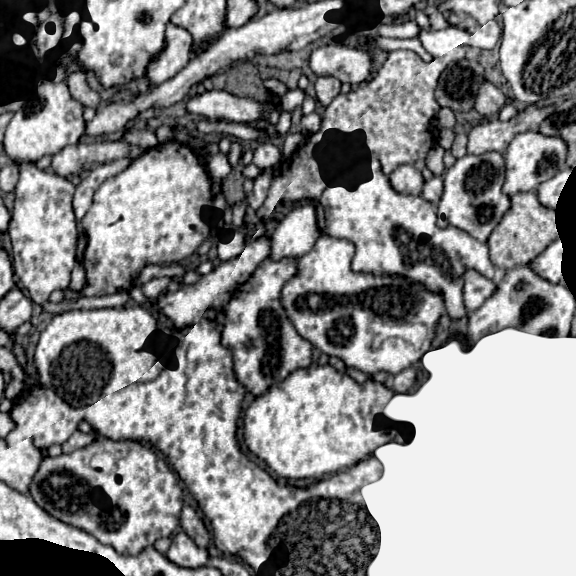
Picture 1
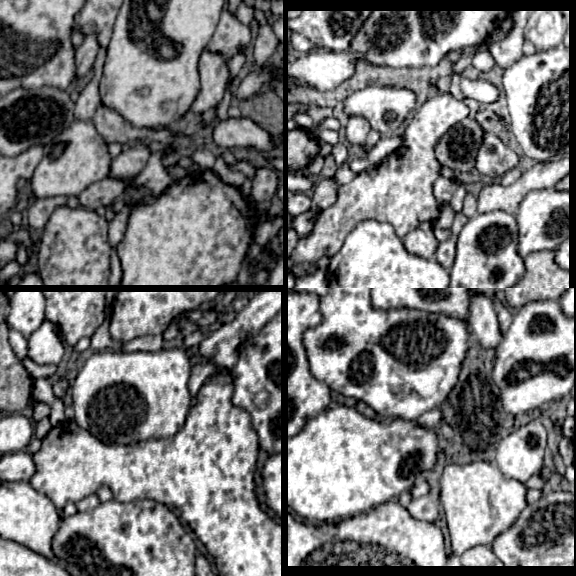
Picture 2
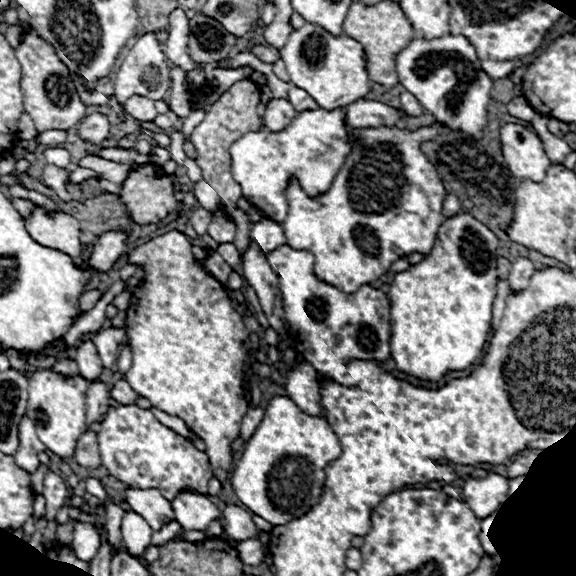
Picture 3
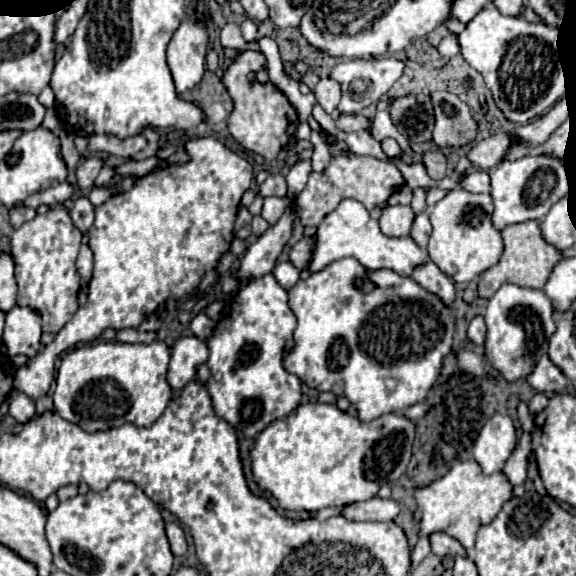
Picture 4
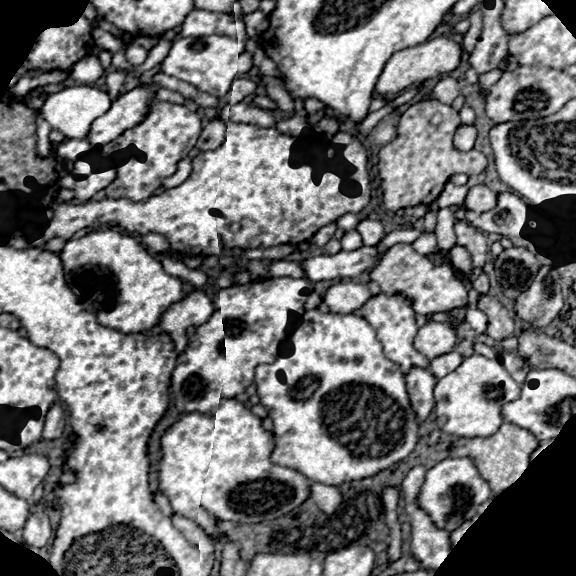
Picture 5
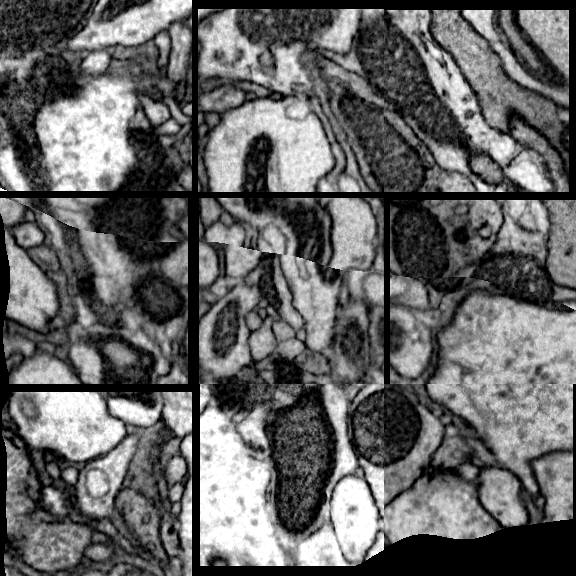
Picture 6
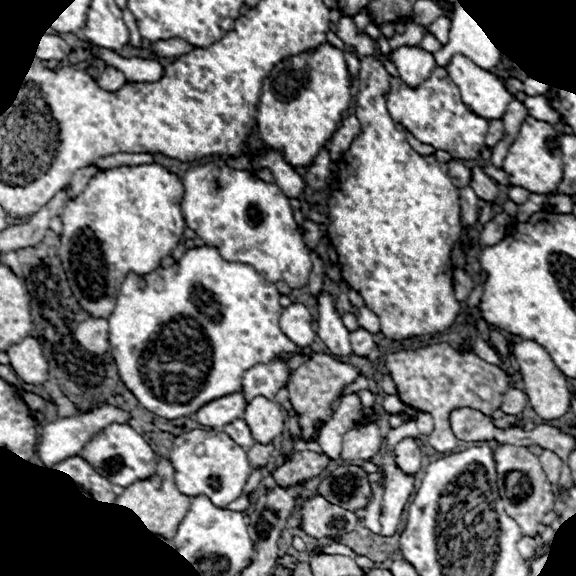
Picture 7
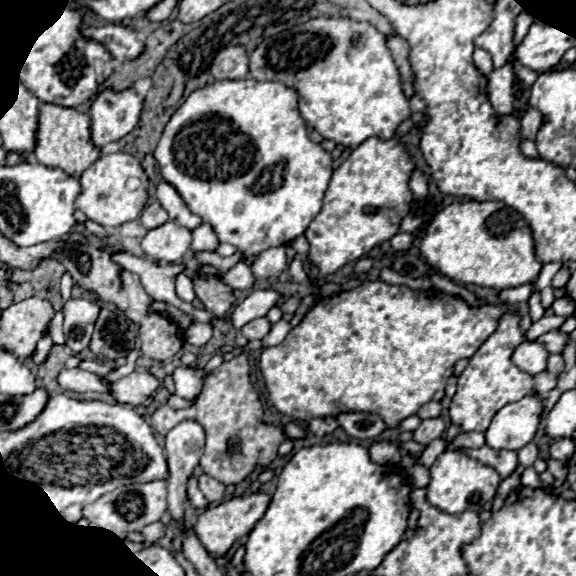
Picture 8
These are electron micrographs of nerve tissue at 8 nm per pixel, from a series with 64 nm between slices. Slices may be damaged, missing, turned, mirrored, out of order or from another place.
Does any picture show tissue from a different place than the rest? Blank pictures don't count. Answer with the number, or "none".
6

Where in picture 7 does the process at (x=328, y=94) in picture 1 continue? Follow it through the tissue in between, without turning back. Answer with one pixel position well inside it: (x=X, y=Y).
(x=406, y=456)

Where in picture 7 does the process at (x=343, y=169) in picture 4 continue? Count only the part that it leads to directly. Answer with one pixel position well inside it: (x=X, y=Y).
(x=314, y=386)

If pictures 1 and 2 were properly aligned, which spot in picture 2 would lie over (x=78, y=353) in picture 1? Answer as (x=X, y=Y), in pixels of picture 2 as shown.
(x=110, y=395)

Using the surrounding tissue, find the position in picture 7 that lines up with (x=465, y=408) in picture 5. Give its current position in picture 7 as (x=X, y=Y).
(x=199, y=456)

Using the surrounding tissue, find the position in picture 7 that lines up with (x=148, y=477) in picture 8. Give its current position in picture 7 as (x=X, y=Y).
(x=496, y=465)

